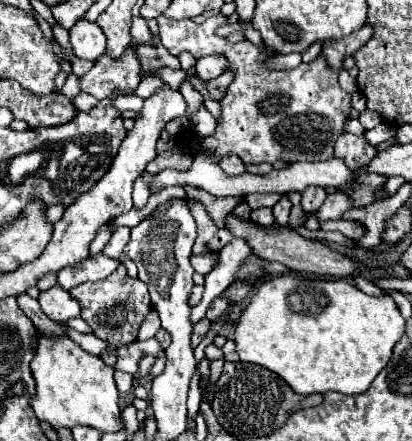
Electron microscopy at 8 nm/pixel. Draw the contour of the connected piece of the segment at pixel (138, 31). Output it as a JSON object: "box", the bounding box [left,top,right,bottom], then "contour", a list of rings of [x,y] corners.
{"box":[130,16,153,42],"contour":[[[137,16],[137,18],[132,18],[132,25],[130,34],[134,42],[149,42],[153,38],[149,26],[147,26],[147,20]]]}

